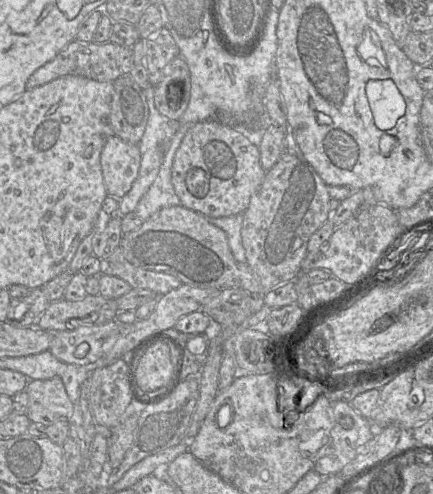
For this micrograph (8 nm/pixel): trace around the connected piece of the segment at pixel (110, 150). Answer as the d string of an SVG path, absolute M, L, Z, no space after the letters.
M112 135L102 149L100 162L107 194L122 199L139 173L141 153L138 145Z

